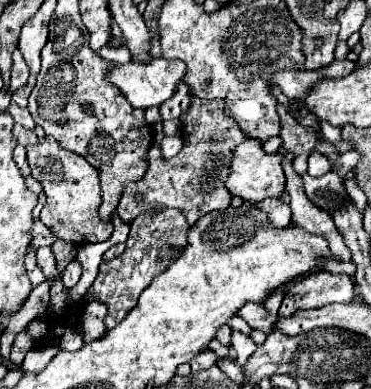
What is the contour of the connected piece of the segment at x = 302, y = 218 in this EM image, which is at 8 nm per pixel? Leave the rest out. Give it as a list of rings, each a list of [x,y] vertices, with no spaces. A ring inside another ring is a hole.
[[[284,152],[284,174],[286,174],[286,192],[290,194],[290,208],[292,208],[292,224],[308,230],[310,234],[320,234],[328,240],[328,248],[334,258],[342,262],[350,262],[352,254],[348,246],[344,244],[344,238],[340,230],[336,228],[332,216],[324,210],[318,210],[318,206],[310,204],[304,190],[302,190],[302,178],[294,172],[292,160],[294,156]]]

